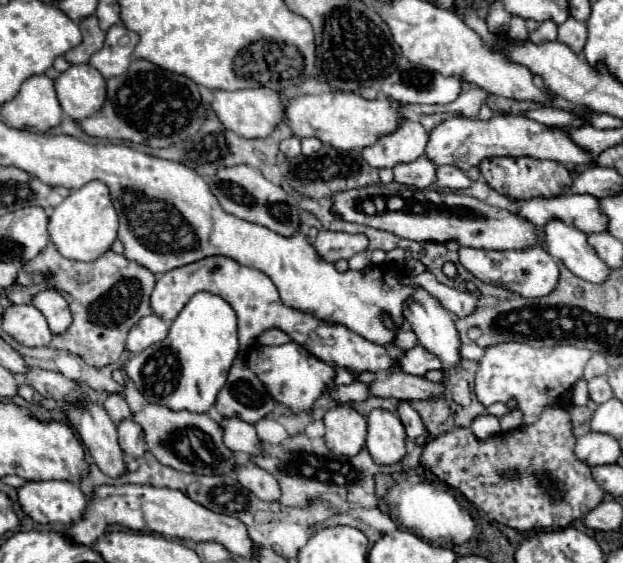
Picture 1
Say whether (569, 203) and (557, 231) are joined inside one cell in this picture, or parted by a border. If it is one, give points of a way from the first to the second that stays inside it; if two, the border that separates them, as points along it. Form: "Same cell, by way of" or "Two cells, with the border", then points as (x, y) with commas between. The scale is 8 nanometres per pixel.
Two cells, with the border (543, 229), (548, 222), (558, 219), (562, 222), (565, 222), (568, 226), (573, 226), (574, 228), (577, 228), (578, 230), (585, 232), (587, 235)

